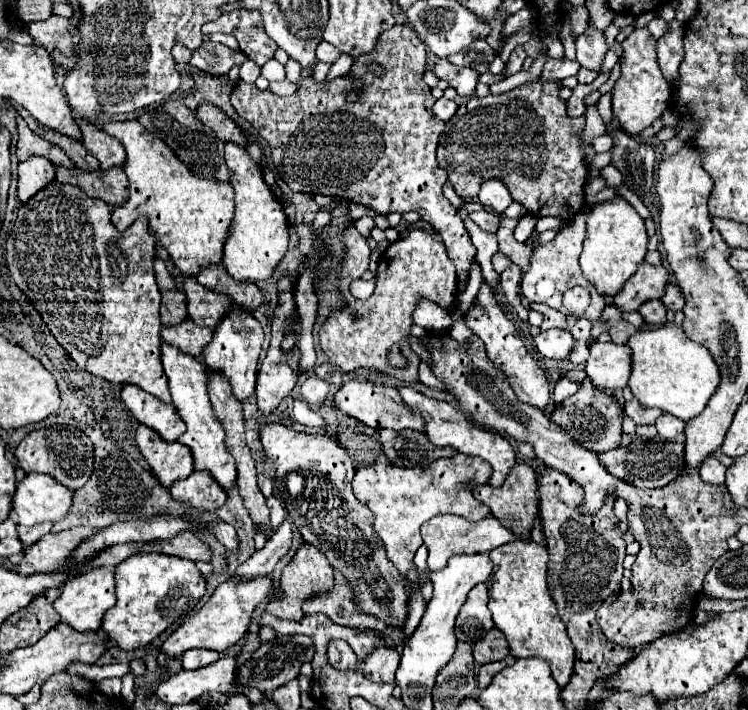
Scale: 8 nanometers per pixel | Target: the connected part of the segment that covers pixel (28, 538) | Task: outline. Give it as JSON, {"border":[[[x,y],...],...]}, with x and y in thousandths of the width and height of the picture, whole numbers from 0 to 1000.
{"border":[[[57,735],[57,738],[49,738],[44,744],[33,744],[33,741],[23,741],[23,749],[25,749],[25,758],[31,763],[31,769],[41,769],[47,763],[52,763],[60,752],[68,749],[68,735]]]}

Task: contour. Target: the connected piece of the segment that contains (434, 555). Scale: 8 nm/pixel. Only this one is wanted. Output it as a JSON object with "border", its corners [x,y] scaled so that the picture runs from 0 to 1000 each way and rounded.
{"border":[[[584,724],[563,741],[563,755],[566,755],[568,769],[574,772],[574,786],[571,786],[574,803],[590,803],[598,794],[598,789],[608,780],[643,780],[643,777],[654,777],[670,766],[691,761],[691,752],[683,744],[675,744],[675,738],[667,730],[662,730],[659,724],[651,724],[651,730],[646,730],[640,735],[627,735],[627,732],[622,732],[616,727],[606,727],[606,724]]]}

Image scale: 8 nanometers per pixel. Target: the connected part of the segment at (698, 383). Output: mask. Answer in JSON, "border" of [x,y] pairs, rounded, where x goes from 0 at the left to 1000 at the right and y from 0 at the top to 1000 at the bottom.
{"border":[[[889,456],[878,465],[854,465],[838,485],[846,493],[841,546],[865,575],[884,575],[918,594],[940,580],[943,569],[964,541],[964,527],[951,496],[940,485],[918,476],[913,462],[905,462],[902,456]]]}

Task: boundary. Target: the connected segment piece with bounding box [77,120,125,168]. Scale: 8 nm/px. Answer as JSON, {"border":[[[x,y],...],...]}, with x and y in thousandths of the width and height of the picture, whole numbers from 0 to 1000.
{"border":[[[103,169],[106,180],[108,180],[108,192],[111,192],[111,203],[116,206],[119,214],[124,214],[132,223],[135,237],[146,237],[146,234],[164,234],[167,225],[167,208],[162,206],[162,200],[146,189],[140,189],[138,183],[130,183],[127,175],[116,175],[114,169]]]}

